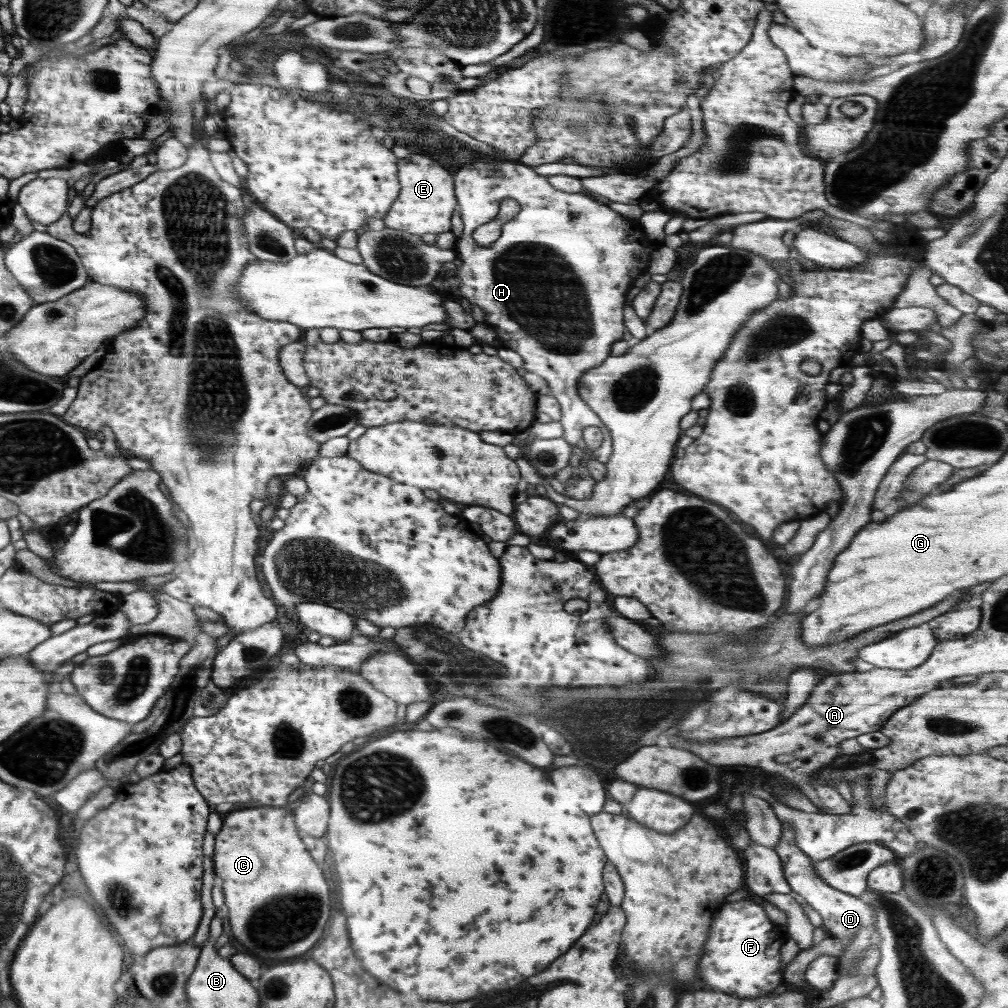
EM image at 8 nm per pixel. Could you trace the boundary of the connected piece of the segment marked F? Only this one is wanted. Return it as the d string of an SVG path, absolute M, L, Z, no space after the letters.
M756 900L726 904L712 922L706 954L700 960L700 978L739 999L764 996L782 982L781 946L789 938L788 931L773 924Z

